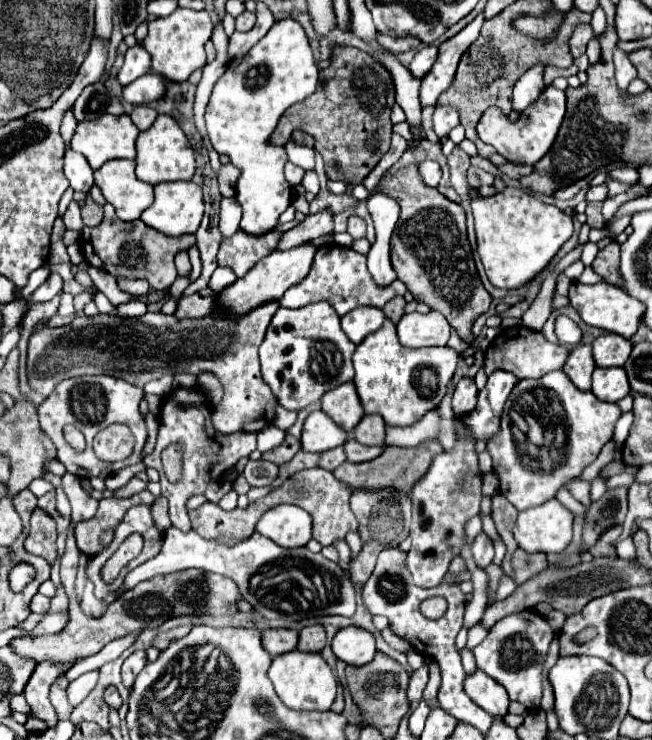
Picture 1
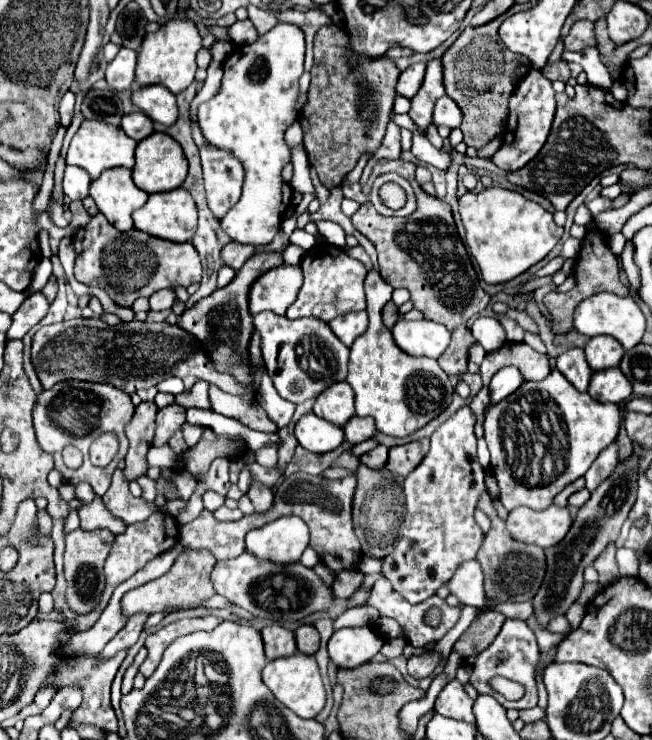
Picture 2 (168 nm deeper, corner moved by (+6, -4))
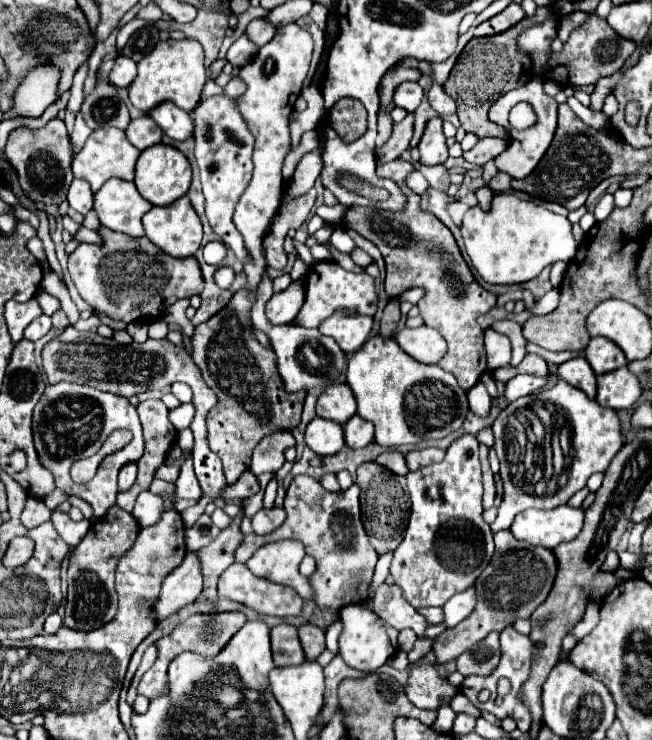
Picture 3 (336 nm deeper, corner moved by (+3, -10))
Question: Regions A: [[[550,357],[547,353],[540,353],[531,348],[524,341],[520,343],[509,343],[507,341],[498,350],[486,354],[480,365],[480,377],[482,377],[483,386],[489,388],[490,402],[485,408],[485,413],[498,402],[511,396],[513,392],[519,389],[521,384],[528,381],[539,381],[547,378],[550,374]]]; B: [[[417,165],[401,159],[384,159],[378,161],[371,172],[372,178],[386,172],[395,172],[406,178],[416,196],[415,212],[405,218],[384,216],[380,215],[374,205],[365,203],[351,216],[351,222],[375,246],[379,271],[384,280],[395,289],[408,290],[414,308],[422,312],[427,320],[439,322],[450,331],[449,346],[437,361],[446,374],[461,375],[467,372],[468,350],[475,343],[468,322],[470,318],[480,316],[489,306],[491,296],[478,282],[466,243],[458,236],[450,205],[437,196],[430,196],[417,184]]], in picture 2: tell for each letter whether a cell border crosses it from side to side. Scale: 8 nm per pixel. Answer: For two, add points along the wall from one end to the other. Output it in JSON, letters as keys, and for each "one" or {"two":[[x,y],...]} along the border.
{"A":{"two":[[525,380],[514,366],[507,365],[502,367],[489,380],[487,386]]},"B":"one"}

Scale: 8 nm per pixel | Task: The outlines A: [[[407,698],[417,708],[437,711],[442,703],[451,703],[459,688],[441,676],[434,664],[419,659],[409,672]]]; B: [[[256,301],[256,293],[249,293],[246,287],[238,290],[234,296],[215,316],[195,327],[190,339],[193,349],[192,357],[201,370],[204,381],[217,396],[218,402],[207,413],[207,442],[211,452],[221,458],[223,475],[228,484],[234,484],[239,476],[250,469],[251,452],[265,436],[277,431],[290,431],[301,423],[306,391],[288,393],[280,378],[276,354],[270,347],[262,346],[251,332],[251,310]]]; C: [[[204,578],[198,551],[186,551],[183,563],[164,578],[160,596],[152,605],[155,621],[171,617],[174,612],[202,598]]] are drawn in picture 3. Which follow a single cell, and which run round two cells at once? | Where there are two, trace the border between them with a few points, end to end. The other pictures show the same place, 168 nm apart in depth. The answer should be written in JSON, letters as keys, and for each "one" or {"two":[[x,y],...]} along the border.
{"A":"one","B":"one","C":"one"}

